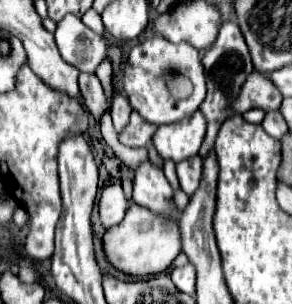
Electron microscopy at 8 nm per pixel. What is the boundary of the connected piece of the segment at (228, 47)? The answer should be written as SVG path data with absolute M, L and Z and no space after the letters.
M224 22L224 26L220 28L216 44L202 56L202 66L204 66L204 74L206 74L206 82L208 82L208 96L202 104L208 128L206 128L206 138L204 138L204 146L202 146L200 154L202 154L202 158L206 158L214 146L214 140L216 140L216 134L218 134L222 122L236 114L230 104L238 98L242 84L246 82L246 78L254 70L248 46L246 46L244 36L242 36L236 22Z

